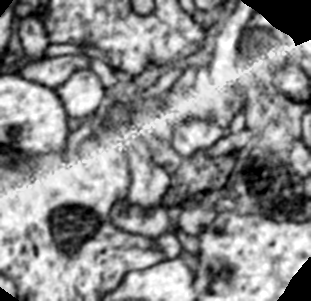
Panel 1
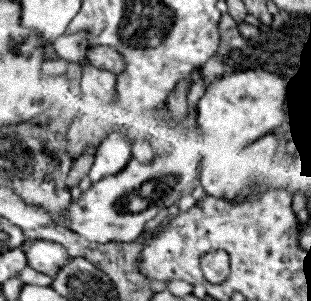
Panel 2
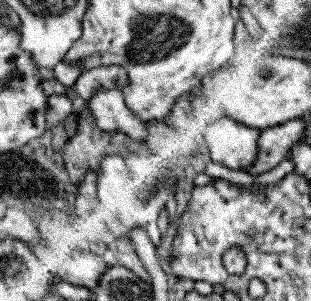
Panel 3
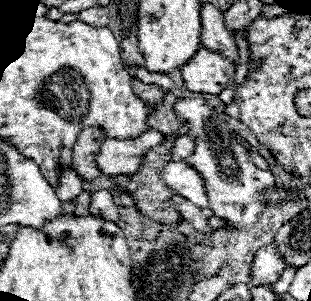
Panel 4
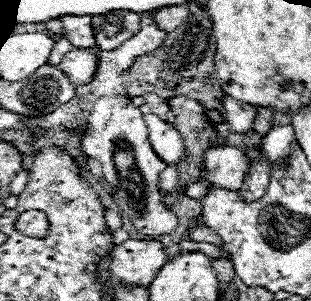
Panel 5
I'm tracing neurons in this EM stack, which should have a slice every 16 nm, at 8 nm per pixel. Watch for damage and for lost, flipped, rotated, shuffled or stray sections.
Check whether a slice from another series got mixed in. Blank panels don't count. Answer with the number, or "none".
none

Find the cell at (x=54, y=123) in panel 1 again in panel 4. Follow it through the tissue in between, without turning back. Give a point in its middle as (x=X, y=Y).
(x=169, y=31)

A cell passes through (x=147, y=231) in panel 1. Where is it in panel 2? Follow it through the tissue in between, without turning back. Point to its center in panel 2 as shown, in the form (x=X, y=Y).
(x=108, y=59)

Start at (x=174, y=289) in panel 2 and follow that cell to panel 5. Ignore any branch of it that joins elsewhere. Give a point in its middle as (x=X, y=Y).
(x=18, y=182)

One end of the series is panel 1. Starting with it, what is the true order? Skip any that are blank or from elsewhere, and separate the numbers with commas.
1, 3, 4, 5, 2

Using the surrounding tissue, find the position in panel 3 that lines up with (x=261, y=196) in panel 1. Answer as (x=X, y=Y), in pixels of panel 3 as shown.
(x=29, y=167)

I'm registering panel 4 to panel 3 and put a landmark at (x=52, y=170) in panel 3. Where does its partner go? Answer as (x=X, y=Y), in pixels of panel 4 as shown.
(x=163, y=240)

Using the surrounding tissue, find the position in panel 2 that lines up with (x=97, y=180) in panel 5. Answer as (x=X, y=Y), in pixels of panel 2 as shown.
(x=159, y=221)

